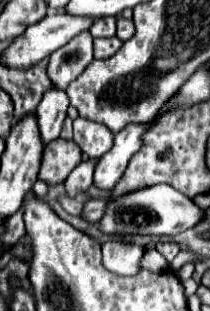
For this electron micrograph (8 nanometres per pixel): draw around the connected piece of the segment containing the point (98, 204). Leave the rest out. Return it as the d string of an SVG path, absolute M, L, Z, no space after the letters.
M87 200L79 218L85 222L97 222L103 216L103 210L105 210L103 200Z

